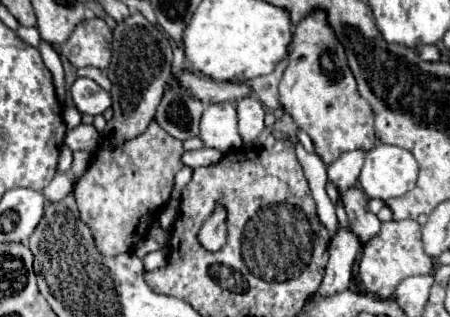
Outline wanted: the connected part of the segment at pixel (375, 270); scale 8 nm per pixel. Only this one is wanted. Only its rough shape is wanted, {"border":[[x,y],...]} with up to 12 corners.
{"border":[[416,220],[382,222],[362,250],[362,286],[390,300],[400,280],[430,274]]}

